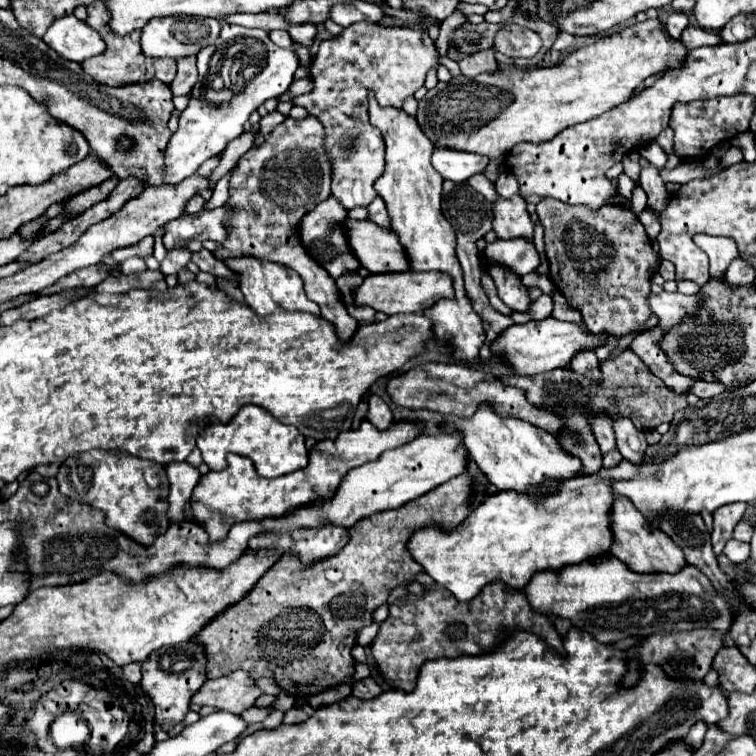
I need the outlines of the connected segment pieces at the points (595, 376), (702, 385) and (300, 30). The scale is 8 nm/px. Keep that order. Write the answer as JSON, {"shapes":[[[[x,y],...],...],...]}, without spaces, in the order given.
{"shapes":[[[[580,352],[574,356],[574,360],[570,362],[570,370],[594,380],[598,384],[598,380],[602,380],[600,368],[598,368],[598,358],[594,352]]],[[[698,380],[696,384],[690,386],[690,394],[696,394],[698,398],[706,398],[706,400],[718,396],[724,390],[728,390],[728,386],[724,386],[720,382],[716,384],[716,382],[704,382],[704,380]]],[[[298,24],[298,28],[296,28],[296,40],[294,42],[306,44],[306,48],[310,48],[312,42],[314,42],[314,38],[316,38],[316,34],[318,34],[318,28],[314,24]]]]}

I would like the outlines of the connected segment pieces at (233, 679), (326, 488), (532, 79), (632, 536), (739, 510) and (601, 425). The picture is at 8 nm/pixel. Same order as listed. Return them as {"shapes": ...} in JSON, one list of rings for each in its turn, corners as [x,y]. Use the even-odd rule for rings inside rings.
{"shapes":[[[[236,670],[228,676],[206,680],[206,684],[194,694],[192,702],[198,706],[212,706],[218,710],[242,714],[244,710],[252,708],[260,696],[262,690],[254,684],[250,674]]],[[[420,418],[396,420],[394,424],[390,424],[390,428],[386,428],[386,432],[378,432],[374,424],[364,420],[358,430],[342,432],[342,436],[338,436],[336,440],[316,442],[316,446],[308,454],[310,462],[306,468],[272,480],[258,476],[258,472],[254,472],[254,464],[250,458],[230,454],[226,470],[208,472],[206,476],[200,478],[198,486],[194,488],[194,502],[192,502],[194,518],[204,524],[210,540],[214,542],[224,540],[232,524],[246,520],[284,518],[298,508],[330,500],[338,490],[342,478],[348,474],[348,470],[366,464],[370,460],[378,460],[382,452],[408,444],[414,438],[418,438],[422,432],[424,432],[424,420]]],[[[646,20],[646,22],[636,22],[628,28],[624,28],[622,32],[618,34],[612,34],[612,36],[606,36],[606,38],[600,38],[584,48],[578,48],[574,50],[566,60],[562,60],[562,64],[558,66],[550,66],[550,68],[524,68],[524,70],[518,70],[518,68],[504,68],[504,70],[498,70],[496,74],[478,74],[476,78],[466,78],[466,76],[458,76],[458,78],[450,78],[448,82],[438,82],[432,90],[426,92],[426,96],[420,100],[418,104],[418,114],[416,114],[416,120],[422,128],[422,132],[434,140],[436,146],[450,146],[450,148],[458,148],[458,150],[466,150],[466,152],[476,152],[476,154],[482,154],[482,156],[488,156],[490,160],[502,160],[510,148],[514,148],[518,142],[546,142],[546,140],[552,140],[558,132],[562,132],[564,128],[568,126],[574,126],[574,124],[580,124],[580,122],[588,122],[590,118],[596,118],[600,114],[604,114],[606,110],[618,106],[618,104],[624,104],[626,100],[632,98],[632,92],[648,78],[648,76],[654,76],[654,74],[660,74],[660,72],[668,72],[668,70],[674,70],[674,68],[682,68],[684,60],[688,56],[688,50],[684,48],[684,44],[680,40],[674,40],[664,24],[660,20]]],[[[616,496],[610,512],[612,512],[610,528],[612,528],[612,536],[614,536],[610,554],[616,556],[618,560],[622,560],[630,570],[640,572],[640,574],[678,572],[686,564],[682,550],[670,540],[670,536],[666,536],[660,528],[652,526],[642,516],[642,512],[638,512],[638,508],[630,500],[626,500],[626,496]]],[[[738,502],[738,504],[728,504],[726,508],[714,510],[711,542],[716,556],[722,554],[724,544],[732,538],[732,530],[740,522],[740,518],[746,512],[746,508],[748,508],[746,502]]],[[[590,414],[590,428],[600,444],[602,454],[616,450],[616,440],[614,440],[614,430],[612,430],[612,420],[610,418],[602,418],[602,416],[594,416]]]]}

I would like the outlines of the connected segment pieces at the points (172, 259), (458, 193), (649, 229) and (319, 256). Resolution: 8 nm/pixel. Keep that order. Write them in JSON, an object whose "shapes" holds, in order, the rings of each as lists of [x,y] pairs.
{"shapes":[[[[186,248],[168,250],[166,258],[160,262],[160,272],[162,272],[164,276],[168,276],[168,274],[178,274],[182,268],[186,268],[186,264],[190,262],[190,256],[192,256],[192,252],[188,252]]],[[[444,180],[444,186],[442,186],[442,212],[446,216],[446,220],[452,224],[452,228],[456,230],[456,256],[460,260],[460,266],[462,266],[462,272],[464,272],[464,284],[466,284],[466,292],[470,296],[470,302],[476,310],[483,322],[483,326],[486,332],[486,340],[480,349],[480,357],[487,362],[492,354],[490,350],[490,344],[504,331],[508,326],[512,326],[512,318],[510,316],[504,316],[500,312],[496,312],[490,302],[488,302],[488,296],[484,294],[482,286],[480,286],[480,256],[478,256],[478,248],[476,248],[476,240],[478,238],[484,238],[486,232],[492,230],[492,204],[480,194],[476,192],[474,188],[470,188],[466,182],[462,184],[454,184],[452,180]]],[[[646,208],[644,212],[640,213],[638,219],[645,228],[646,234],[650,236],[650,240],[654,240],[660,232],[660,220],[654,216],[654,208]]],[[[330,196],[322,204],[318,204],[312,212],[308,212],[300,222],[300,238],[302,238],[304,248],[334,278],[338,278],[340,274],[348,270],[360,268],[358,260],[354,260],[354,252],[350,252],[350,244],[346,244],[346,236],[342,236],[342,220],[348,220],[348,210],[342,208],[342,204],[334,200],[334,196]]]]}

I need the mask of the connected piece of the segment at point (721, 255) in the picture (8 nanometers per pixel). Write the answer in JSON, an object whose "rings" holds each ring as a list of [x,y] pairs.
{"rings":[[[698,234],[694,238],[694,242],[708,254],[708,258],[710,258],[710,276],[716,278],[716,280],[724,274],[724,270],[730,266],[730,262],[734,258],[738,258],[738,248],[736,248],[734,240],[730,240],[726,236]]]}

